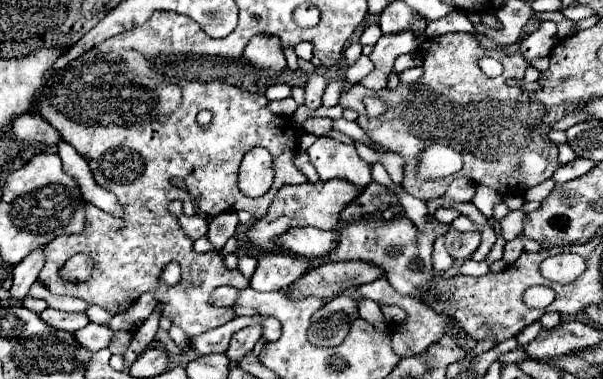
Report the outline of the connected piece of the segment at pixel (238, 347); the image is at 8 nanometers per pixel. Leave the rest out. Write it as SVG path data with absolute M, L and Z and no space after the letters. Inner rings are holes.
M249 326L249 328L239 330L239 332L231 338L227 356L229 356L231 360L237 360L237 358L245 356L247 352L253 350L253 346L255 346L255 342L257 342L259 338L261 338L261 326Z

